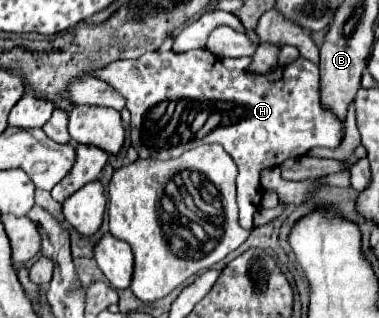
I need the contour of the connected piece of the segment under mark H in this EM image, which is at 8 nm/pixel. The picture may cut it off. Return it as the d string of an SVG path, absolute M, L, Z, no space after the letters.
M207 49L193 51L151 51L139 59L113 61L101 69L91 69L87 75L107 81L117 93L127 99L127 109L131 111L131 125L139 131L133 133L133 147L139 157L171 159L179 157L183 151L193 149L201 143L221 143L225 151L237 163L237 205L239 205L239 225L243 229L253 227L253 215L259 209L263 195L259 173L265 167L281 165L289 157L301 157L313 147L337 149L343 143L345 123L331 113L331 109L321 103L321 81L319 67L303 57L287 67L277 67L265 75L251 75L243 71L229 71L215 59Z

